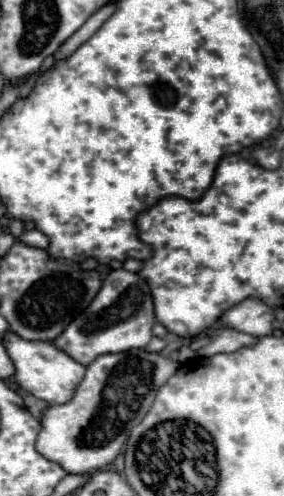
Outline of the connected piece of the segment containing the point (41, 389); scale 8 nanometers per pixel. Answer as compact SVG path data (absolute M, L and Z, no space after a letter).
M7 332L3 336L5 350L15 366L15 374L11 380L19 384L19 388L31 392L35 398L45 400L47 404L63 404L73 396L75 386L83 380L85 366L75 362L69 354L55 348L51 342L27 342L25 338L19 338L15 332Z

